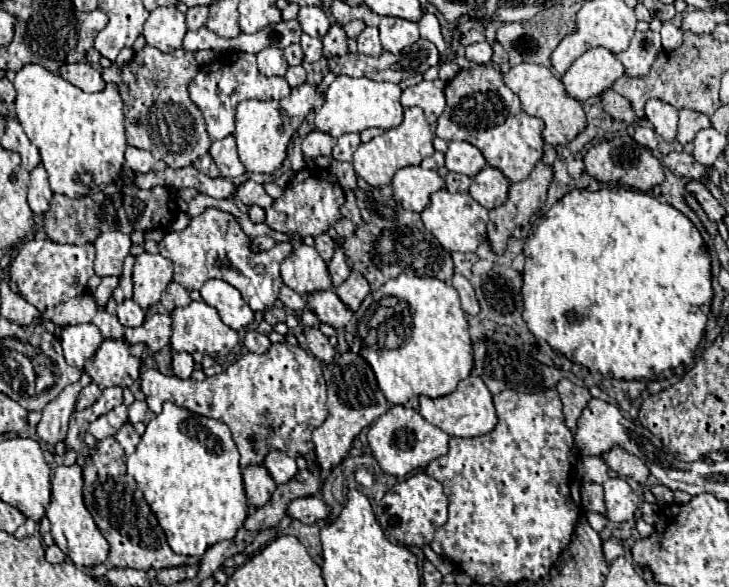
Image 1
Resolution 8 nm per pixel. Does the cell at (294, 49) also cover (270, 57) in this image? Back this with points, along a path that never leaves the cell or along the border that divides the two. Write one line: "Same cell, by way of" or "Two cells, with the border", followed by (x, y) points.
Two cells, with the border (282, 49), (283, 56), (285, 57), (286, 63), (289, 63), (289, 66)

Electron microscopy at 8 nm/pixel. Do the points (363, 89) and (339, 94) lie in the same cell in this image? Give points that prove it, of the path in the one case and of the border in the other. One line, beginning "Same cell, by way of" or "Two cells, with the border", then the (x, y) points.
Same cell, by way of (352, 87)

